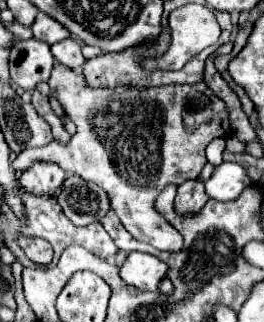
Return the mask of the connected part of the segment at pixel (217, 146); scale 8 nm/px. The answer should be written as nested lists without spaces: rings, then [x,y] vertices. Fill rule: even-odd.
[[[223,137],[213,139],[213,141],[209,143],[209,147],[207,147],[207,161],[217,167],[217,165],[223,161],[223,159],[221,159],[223,151],[225,151],[225,139],[223,139]]]

